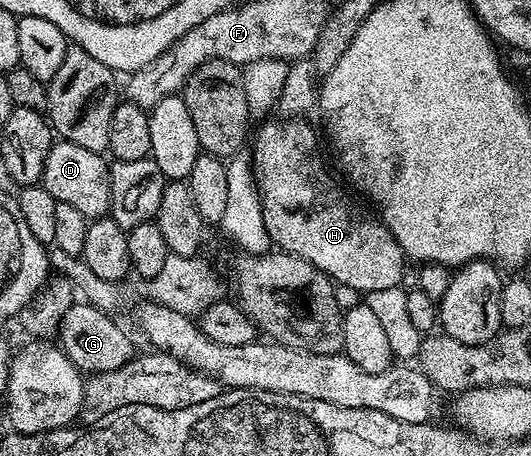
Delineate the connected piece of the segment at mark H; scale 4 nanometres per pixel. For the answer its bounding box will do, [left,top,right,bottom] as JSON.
[252,119,408,293]

